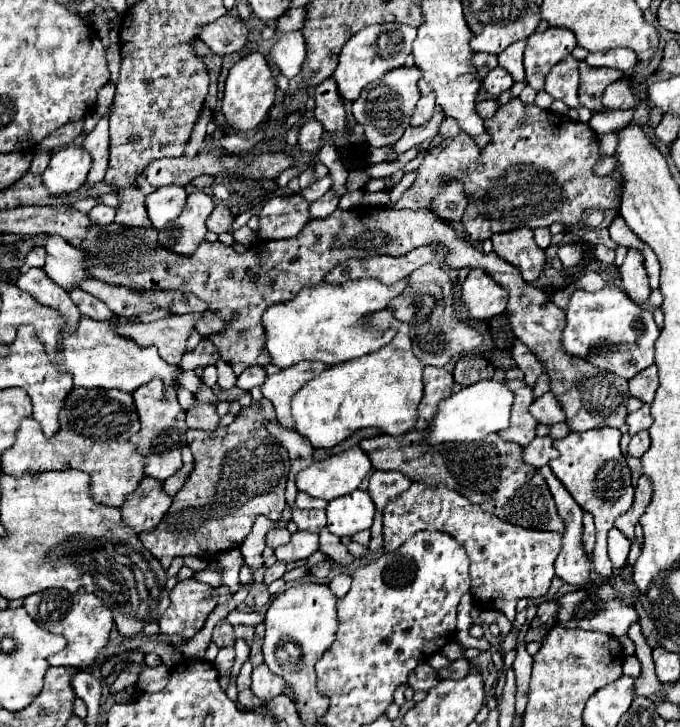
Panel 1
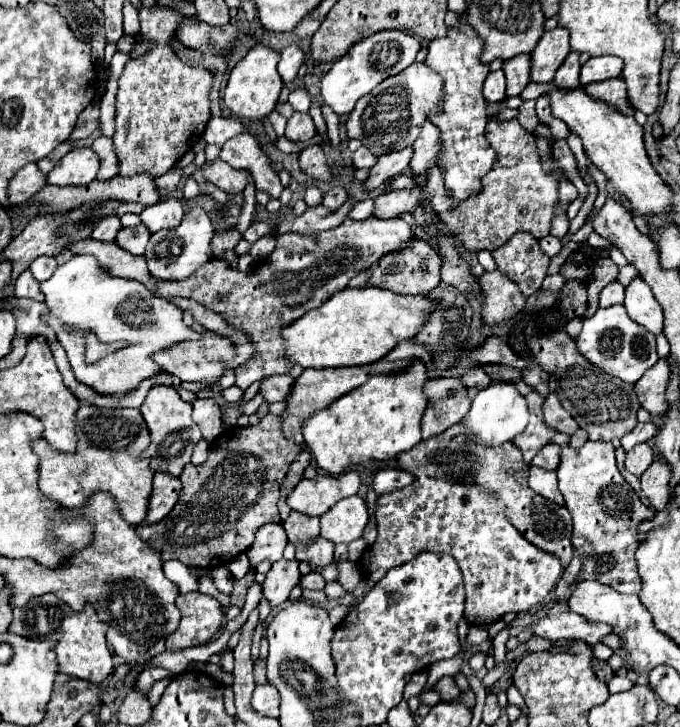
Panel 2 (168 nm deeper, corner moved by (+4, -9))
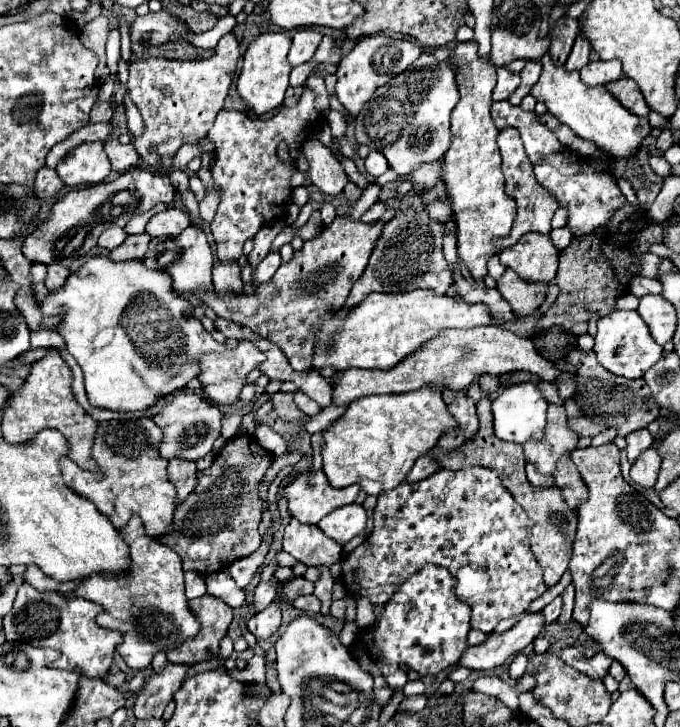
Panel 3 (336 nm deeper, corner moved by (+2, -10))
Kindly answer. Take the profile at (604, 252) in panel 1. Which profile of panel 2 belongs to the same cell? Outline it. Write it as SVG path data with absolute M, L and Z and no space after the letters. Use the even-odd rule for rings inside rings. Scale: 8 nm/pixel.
M606 257L606 259L600 259L596 265L594 265L594 271L592 271L592 281L588 285L588 311L584 317L592 317L598 309L598 297L600 297L600 291L612 283L616 279L616 273L618 273L618 267L616 263Z

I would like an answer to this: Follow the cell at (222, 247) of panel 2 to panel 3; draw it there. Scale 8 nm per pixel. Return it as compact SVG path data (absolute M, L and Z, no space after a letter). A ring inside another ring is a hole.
M216 262L212 268L214 288L218 292L242 292L242 278L238 262Z

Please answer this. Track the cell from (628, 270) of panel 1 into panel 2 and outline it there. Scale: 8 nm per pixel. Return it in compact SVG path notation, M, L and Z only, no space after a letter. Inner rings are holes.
M636 279L636 281L632 281L632 285L626 287L624 307L626 307L628 315L636 323L646 327L650 333L654 333L654 335L662 333L662 321L664 321L662 307L654 299L652 289L648 289L648 285L642 279Z

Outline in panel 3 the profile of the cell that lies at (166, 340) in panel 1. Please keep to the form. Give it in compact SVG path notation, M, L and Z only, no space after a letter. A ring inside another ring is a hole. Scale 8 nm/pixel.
M246 340L238 342L232 350L204 354L198 374L202 392L218 404L232 404L244 386L246 374L262 360L266 360L264 352Z

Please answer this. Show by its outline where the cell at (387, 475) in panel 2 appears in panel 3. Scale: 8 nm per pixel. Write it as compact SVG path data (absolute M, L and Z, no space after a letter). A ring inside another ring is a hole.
M422 456L418 458L418 462L414 462L414 468L410 472L410 476L406 476L406 482L418 482L424 480L426 476L434 474L436 470L440 470L440 466L436 462L430 460L430 456Z

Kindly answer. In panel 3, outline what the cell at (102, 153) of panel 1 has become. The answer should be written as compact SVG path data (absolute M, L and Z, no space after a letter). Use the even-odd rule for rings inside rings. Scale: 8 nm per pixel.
M108 140L104 144L104 152L108 154L110 158L110 164L112 164L112 170L114 172L120 172L124 174L126 170L132 170L138 166L138 152L134 150L132 144L120 144L118 140Z

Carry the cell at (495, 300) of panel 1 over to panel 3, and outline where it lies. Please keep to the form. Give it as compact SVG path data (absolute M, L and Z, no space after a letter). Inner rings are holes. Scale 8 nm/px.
M506 268L502 278L498 280L496 288L502 294L502 298L506 298L506 302L510 304L510 308L514 310L514 314L518 318L532 314L546 298L546 284L524 282L510 268Z

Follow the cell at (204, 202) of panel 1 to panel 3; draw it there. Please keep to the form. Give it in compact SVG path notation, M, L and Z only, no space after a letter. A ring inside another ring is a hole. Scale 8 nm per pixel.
M188 226L182 234L166 240L152 238L150 248L146 252L144 264L156 270L162 270L170 274L174 290L180 292L196 292L196 290L214 290L212 288L212 248L208 244L208 238L202 228L198 226Z

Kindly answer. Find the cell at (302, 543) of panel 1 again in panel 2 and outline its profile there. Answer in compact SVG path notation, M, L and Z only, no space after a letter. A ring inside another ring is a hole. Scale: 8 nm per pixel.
M280 559L272 563L272 569L266 573L266 579L262 583L262 593L268 599L270 607L278 607L284 601L288 601L290 591L298 585L300 581L300 571L298 571L298 561L286 561Z

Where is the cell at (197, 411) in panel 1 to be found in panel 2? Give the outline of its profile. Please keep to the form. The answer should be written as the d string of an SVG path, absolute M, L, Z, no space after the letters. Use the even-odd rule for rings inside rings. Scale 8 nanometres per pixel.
M196 399L192 417L200 425L200 431L208 443L214 443L224 433L222 411L214 399Z

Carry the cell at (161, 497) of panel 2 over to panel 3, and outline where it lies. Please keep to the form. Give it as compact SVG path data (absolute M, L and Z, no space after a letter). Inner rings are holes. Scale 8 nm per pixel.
M174 458L174 460L168 462L168 478L178 492L176 494L176 506L194 490L196 472L198 472L198 468L196 468L194 462L180 460L180 458Z

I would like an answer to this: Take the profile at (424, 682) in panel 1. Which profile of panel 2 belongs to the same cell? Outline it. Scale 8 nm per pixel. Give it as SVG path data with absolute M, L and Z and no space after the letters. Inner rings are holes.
M442 677L442 679L434 685L434 689L442 695L442 701L458 701L458 699L462 697L462 691L460 691L460 687L456 685L454 677Z

